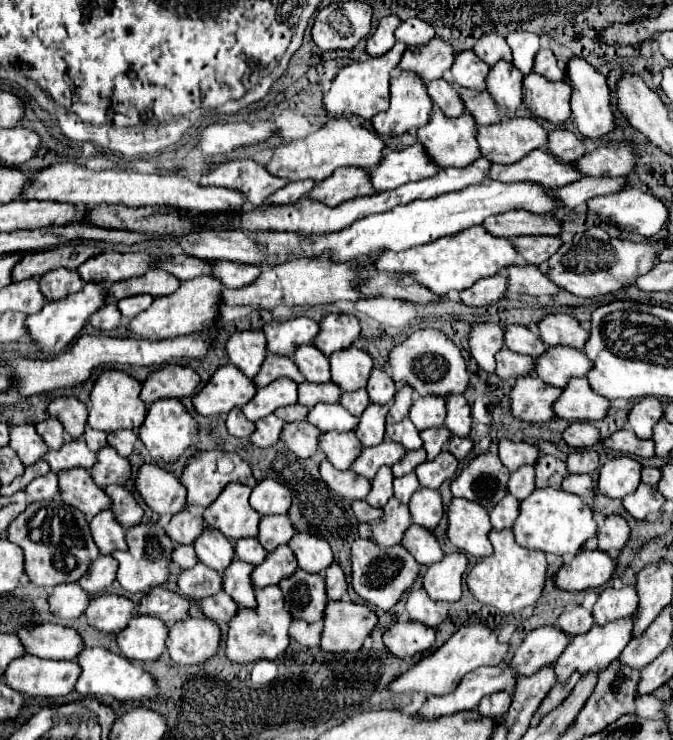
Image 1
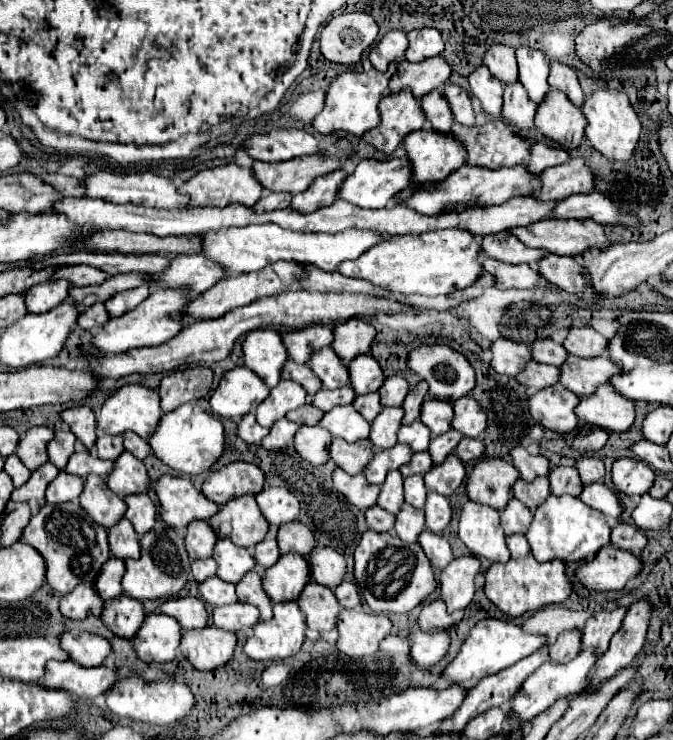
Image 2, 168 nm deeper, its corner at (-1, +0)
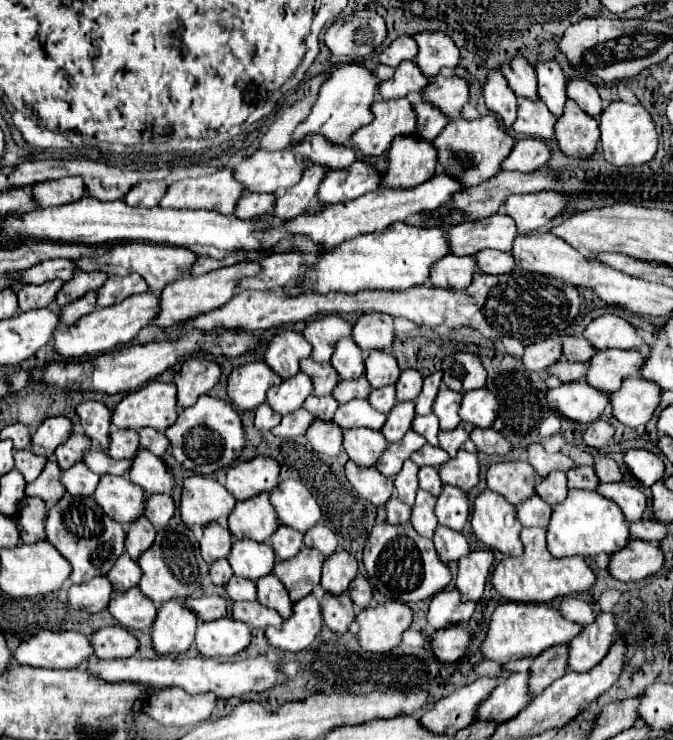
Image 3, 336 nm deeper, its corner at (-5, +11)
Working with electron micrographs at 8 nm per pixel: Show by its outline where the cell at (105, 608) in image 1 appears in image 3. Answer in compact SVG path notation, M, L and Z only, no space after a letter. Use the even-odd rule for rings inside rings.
M131 588L127 592L113 592L109 612L127 630L149 630L157 616L153 600L147 600L147 596L139 592L139 588Z

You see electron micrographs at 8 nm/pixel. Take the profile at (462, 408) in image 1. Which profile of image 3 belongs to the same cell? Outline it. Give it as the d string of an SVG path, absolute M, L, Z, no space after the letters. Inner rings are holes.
M487 388L465 392L459 416L461 420L479 426L479 428L491 428L499 410L499 400L493 392Z

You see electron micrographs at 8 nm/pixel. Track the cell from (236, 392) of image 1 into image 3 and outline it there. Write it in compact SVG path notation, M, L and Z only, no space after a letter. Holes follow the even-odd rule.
M251 362L231 372L227 396L239 410L253 410L265 402L267 390L279 384L281 378L265 362Z

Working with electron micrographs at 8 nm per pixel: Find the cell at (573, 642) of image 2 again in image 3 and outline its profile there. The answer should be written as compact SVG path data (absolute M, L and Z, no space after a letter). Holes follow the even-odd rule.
M567 646L549 648L547 652L541 652L533 664L531 664L531 696L541 694L549 684L553 684L557 678L561 678L567 672Z

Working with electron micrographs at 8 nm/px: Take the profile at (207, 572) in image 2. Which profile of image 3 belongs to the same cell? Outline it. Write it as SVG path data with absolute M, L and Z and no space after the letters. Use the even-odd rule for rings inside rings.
M217 560L211 564L211 570L209 570L209 576L211 576L211 582L215 586L225 586L227 580L231 580L233 572L231 572L231 566L227 560Z

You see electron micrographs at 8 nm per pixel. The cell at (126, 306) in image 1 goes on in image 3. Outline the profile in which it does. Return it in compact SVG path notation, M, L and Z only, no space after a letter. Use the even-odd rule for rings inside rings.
M109 276L103 288L97 290L97 306L111 306L119 300L125 300L127 296L143 294L147 290L149 288L141 276Z

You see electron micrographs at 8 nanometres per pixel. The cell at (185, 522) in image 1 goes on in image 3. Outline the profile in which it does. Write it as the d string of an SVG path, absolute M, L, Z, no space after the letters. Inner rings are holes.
M213 522L213 524L205 526L205 534L201 538L203 560L207 564L211 564L219 558L227 558L231 552L231 544L233 544L233 536L225 524Z

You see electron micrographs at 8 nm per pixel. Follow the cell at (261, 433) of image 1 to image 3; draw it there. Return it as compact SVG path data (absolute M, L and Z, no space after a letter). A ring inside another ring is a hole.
M299 408L297 412L283 416L281 424L275 426L271 432L279 438L297 438L307 432L307 428L311 426L313 420L315 420L315 416L311 412L307 412L305 408Z

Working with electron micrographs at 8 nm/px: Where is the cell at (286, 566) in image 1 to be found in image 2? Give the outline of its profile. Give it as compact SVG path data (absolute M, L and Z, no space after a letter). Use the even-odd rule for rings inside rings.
M281 555L279 561L263 573L263 589L273 603L293 601L309 579L309 565L301 555Z

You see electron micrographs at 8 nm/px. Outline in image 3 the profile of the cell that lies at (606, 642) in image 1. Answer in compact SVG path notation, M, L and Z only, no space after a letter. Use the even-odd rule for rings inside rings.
M529 672L523 674L511 674L509 678L501 680L483 704L479 704L479 710L475 712L475 720L495 720L497 724L515 718L529 702L529 688L527 688Z

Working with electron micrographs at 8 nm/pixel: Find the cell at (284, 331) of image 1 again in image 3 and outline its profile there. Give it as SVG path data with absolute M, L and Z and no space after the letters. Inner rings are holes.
M335 314L321 316L307 324L303 336L313 346L311 358L315 358L317 362L329 362L335 352L335 344L341 338L351 336L351 324L347 324L343 318Z

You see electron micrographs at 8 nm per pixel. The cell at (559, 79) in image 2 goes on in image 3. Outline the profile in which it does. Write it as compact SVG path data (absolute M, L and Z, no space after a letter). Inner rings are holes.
M569 80L567 96L575 100L577 106L583 108L583 112L587 112L589 116L599 118L603 114L603 100L597 94L597 88L587 80Z

